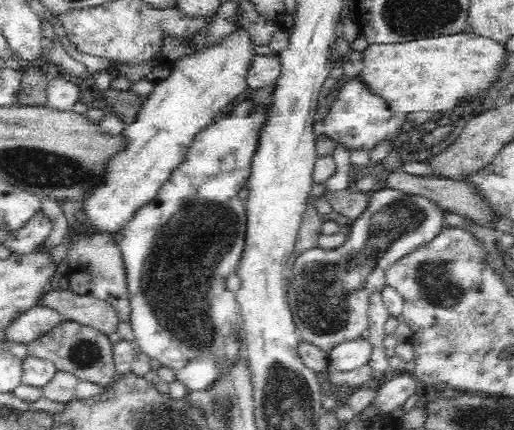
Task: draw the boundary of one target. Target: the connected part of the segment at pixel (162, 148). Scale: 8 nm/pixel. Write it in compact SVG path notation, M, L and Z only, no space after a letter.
M239 27L213 46L184 55L170 65L168 77L155 84L136 121L127 123L128 129L122 136L128 138L128 147L108 163L106 183L82 203L88 216L84 230L98 228L120 234L134 213L156 197L158 189L184 161L194 136L218 120L224 107L248 87L246 77L257 55L252 43L252 35Z

